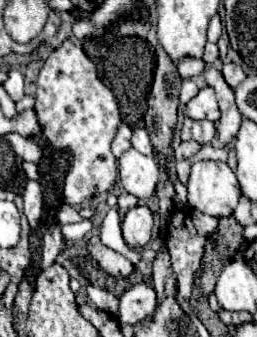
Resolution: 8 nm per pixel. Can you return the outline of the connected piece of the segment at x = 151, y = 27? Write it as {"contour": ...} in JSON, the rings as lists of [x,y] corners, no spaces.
{"contour":[[[155,16],[149,18],[147,24],[127,24],[127,20],[123,20],[121,24],[117,24],[117,28],[127,28],[131,30],[131,34],[137,34],[137,36],[143,36],[155,50],[155,56],[157,56],[157,70],[155,70],[155,78],[153,78],[153,86],[151,86],[151,94],[147,98],[147,112],[145,112],[145,128],[149,132],[149,138],[151,138],[151,144],[157,148],[157,152],[165,158],[169,158],[171,150],[169,150],[169,144],[173,142],[173,136],[175,136],[175,124],[177,124],[177,106],[179,106],[179,88],[181,88],[181,76],[175,68],[175,64],[171,64],[171,58],[163,52],[159,40],[157,40],[157,34],[155,34]]]}

